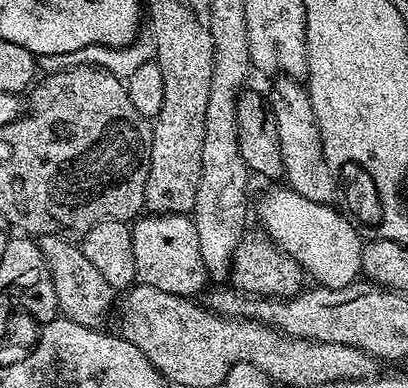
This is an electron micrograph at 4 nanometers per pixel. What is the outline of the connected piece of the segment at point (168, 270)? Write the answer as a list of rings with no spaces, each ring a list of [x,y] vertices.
[[[146,214],[133,221],[130,233],[136,274],[141,283],[156,286],[156,290],[164,290],[168,294],[191,298],[197,297],[197,292],[208,284],[204,258],[200,258],[200,238],[196,238],[196,226],[189,215]]]

